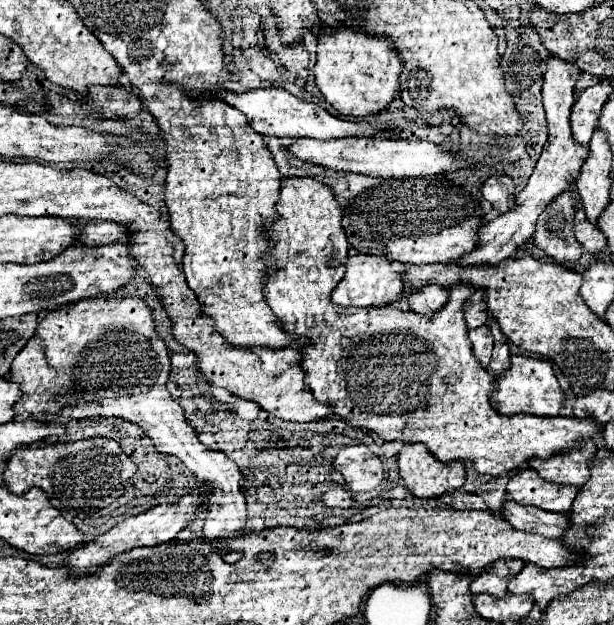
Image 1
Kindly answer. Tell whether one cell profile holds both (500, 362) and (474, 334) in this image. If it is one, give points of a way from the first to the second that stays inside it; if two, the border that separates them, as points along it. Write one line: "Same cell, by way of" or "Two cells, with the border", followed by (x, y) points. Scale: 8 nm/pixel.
Two cells, with the border (488, 370), (489, 363), (492, 359), (494, 343)

